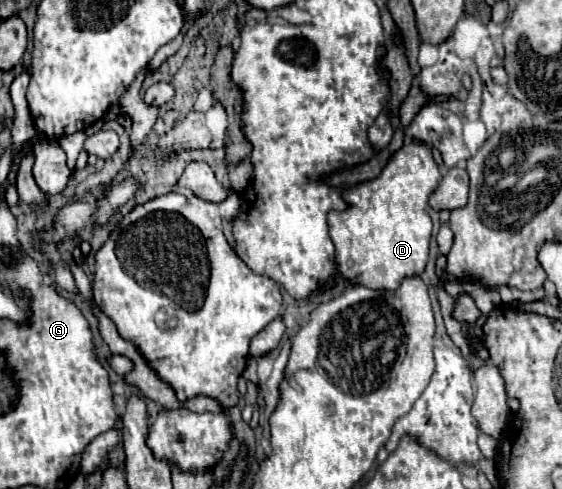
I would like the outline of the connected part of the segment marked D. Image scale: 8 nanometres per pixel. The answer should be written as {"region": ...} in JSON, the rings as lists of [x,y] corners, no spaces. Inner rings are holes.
{"region":[[[410,143],[404,145],[394,159],[388,161],[388,165],[382,169],[382,173],[366,183],[360,183],[344,193],[344,199],[348,201],[346,211],[330,211],[328,213],[328,227],[330,237],[336,247],[336,263],[338,271],[344,279],[348,279],[352,285],[364,285],[370,289],[396,289],[404,277],[420,275],[428,263],[428,247],[430,247],[430,235],[432,235],[432,219],[428,215],[428,197],[438,187],[442,175],[440,169],[426,145]]]}

